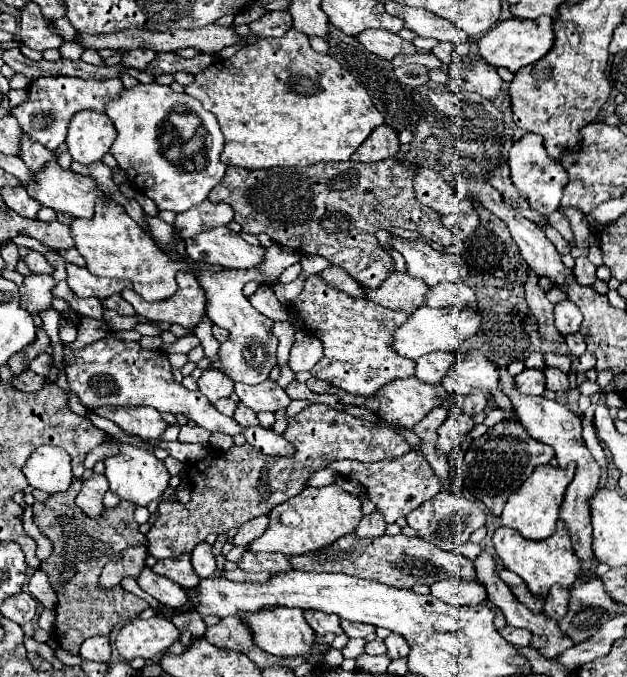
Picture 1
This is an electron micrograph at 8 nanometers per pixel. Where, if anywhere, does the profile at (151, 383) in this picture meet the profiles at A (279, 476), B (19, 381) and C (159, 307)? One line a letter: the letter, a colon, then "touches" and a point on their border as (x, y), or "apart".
A: touches (273, 454)
B: apart
C: apart

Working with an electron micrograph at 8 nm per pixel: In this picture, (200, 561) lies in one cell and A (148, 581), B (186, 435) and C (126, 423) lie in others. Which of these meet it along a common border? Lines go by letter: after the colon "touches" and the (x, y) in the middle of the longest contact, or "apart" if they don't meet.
A: apart
B: apart
C: apart

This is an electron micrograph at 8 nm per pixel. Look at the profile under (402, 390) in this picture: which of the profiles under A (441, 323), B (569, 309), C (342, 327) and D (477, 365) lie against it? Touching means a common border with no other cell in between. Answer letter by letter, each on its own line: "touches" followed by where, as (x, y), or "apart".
A: apart
B: apart
C: touches (358, 394)
D: touches (444, 388)

